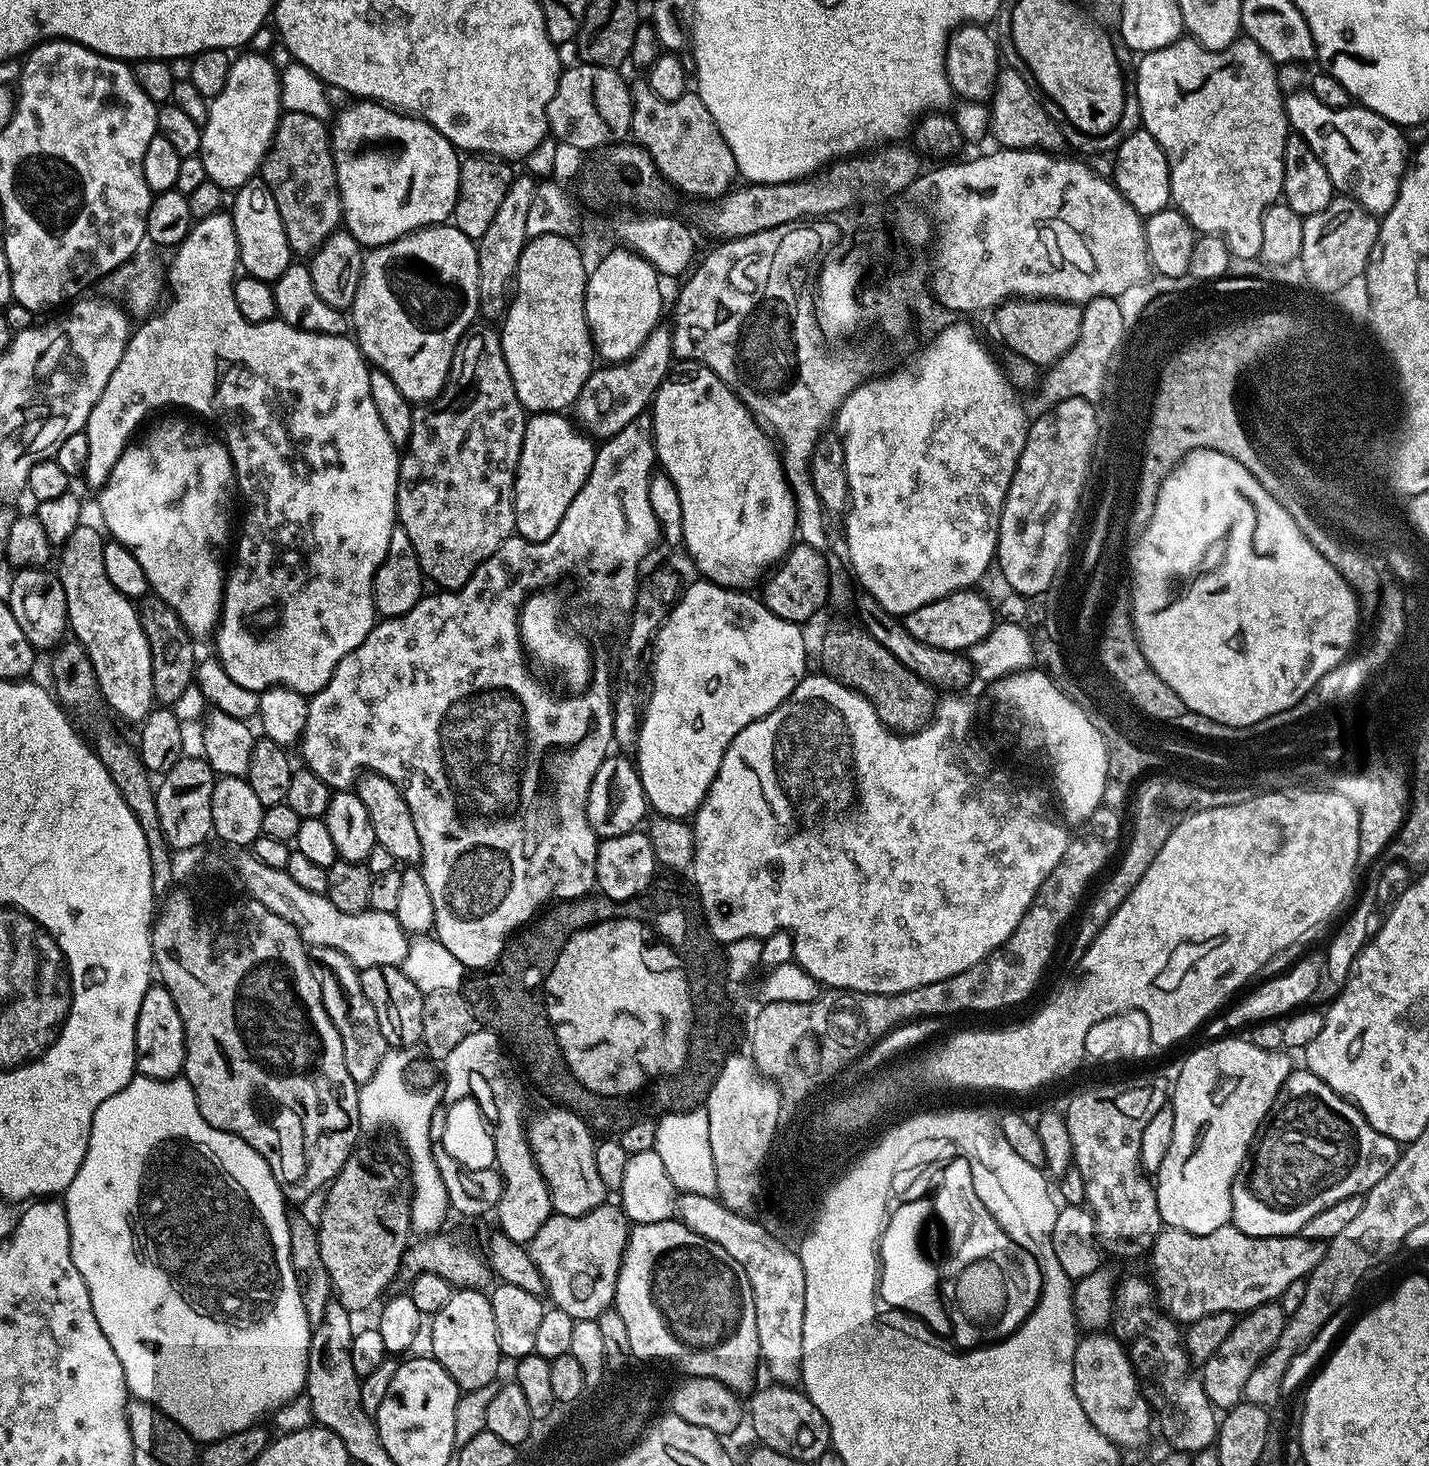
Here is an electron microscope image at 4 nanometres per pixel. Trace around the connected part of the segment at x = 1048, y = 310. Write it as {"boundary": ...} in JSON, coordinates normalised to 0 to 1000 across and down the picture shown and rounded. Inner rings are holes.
{"boundary":[[[709,203],[696,211],[697,224],[700,229],[722,250],[735,250],[748,240],[754,233],[757,225],[758,209],[747,207],[745,205],[720,205]]]}

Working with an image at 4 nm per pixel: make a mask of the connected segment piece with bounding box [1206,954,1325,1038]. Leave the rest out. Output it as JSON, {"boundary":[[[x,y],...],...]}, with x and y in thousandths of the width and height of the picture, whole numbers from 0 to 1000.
{"boundary":[[[917,651],[913,651],[896,665],[882,668],[882,671],[874,679],[868,679],[861,686],[863,688],[859,691],[857,690],[853,694],[846,695],[844,698],[844,702],[845,701],[847,705],[846,707],[854,708],[860,703],[865,703],[862,701],[869,701],[868,702],[870,702],[871,700],[881,698],[882,696],[892,696],[901,694],[902,692],[910,688],[913,686],[912,684],[923,675],[924,668],[925,669],[927,665],[927,658],[923,654],[921,656]]]}

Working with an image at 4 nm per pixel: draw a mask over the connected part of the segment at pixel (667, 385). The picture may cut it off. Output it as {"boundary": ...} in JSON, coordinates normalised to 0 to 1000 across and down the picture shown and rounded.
{"boundary":[[[476,246],[468,253],[467,258],[463,260],[459,270],[456,272],[455,283],[456,285],[456,301],[459,305],[461,319],[467,325],[469,329],[474,332],[475,342],[477,344],[478,373],[481,373],[481,377],[484,379],[484,382],[487,384],[487,387],[490,389],[489,392],[492,395],[497,396],[500,398],[505,398],[507,401],[520,402],[523,400],[521,398],[525,398],[535,387],[537,385],[540,387],[543,383],[548,381],[552,374],[555,373],[556,366],[558,365],[557,343],[549,325],[549,319],[546,317],[545,308],[539,302],[538,295],[530,289],[529,284],[512,267],[508,263],[508,261],[505,261],[505,258],[502,258],[502,255],[500,255],[500,252],[497,252],[493,248],[488,248],[486,246]]]}

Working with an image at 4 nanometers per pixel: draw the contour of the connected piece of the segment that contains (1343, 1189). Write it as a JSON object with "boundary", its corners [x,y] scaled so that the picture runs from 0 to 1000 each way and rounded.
{"boundary":[[[906,730],[899,739],[899,742],[894,746],[894,749],[892,752],[892,754],[883,771],[878,778],[878,782],[875,786],[875,791],[873,792],[872,796],[862,808],[861,834],[866,839],[869,839],[869,842],[872,842],[873,843],[908,842],[911,839],[911,836],[914,836],[914,834],[917,834],[917,831],[920,831],[920,828],[928,825],[928,823],[934,823],[934,820],[939,820],[939,817],[955,816],[957,814],[964,806],[967,806],[967,804],[970,804],[970,801],[973,801],[976,793],[978,793],[978,790],[980,788],[980,778],[973,776],[970,774],[964,774],[964,771],[962,771],[962,768],[959,768],[956,765],[955,761],[945,751],[941,750],[936,745],[931,744],[931,741],[928,741],[928,738],[923,737],[919,731]]]}

